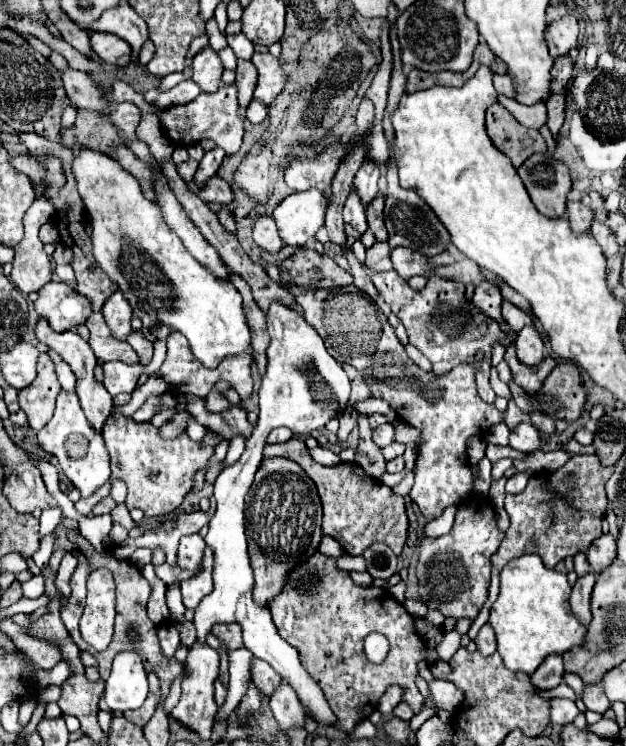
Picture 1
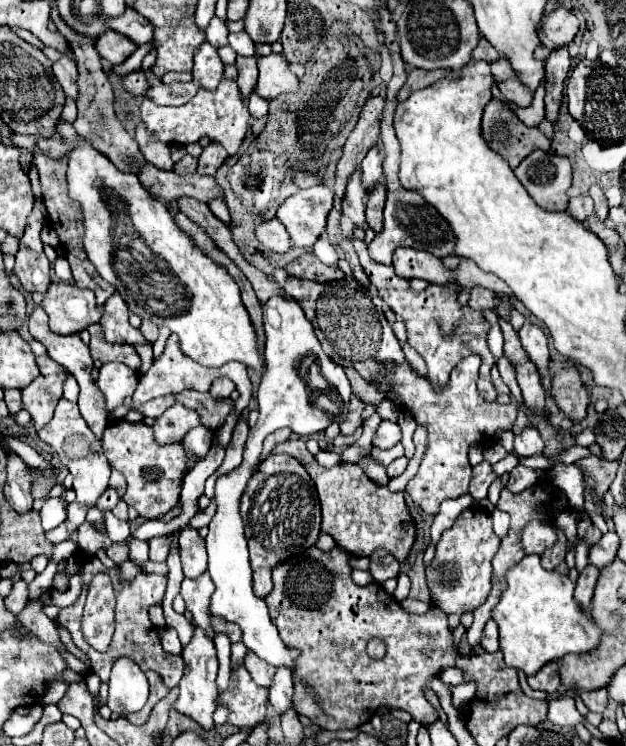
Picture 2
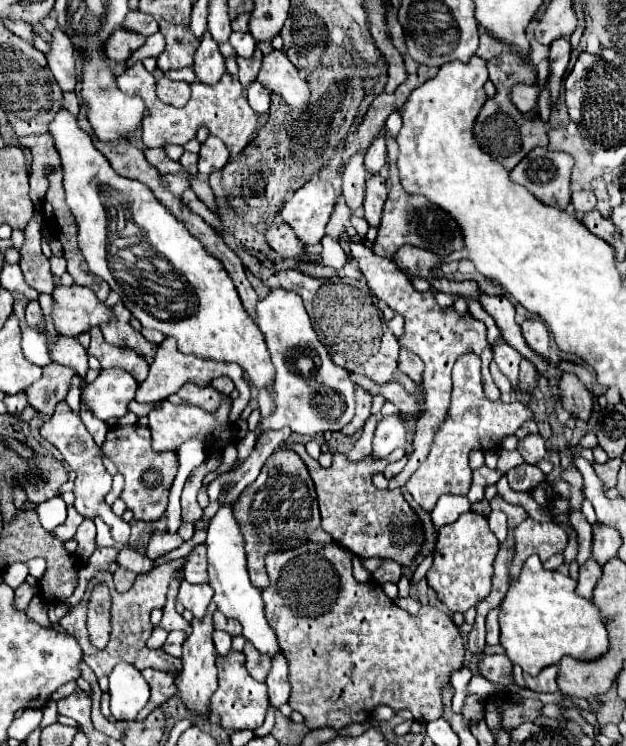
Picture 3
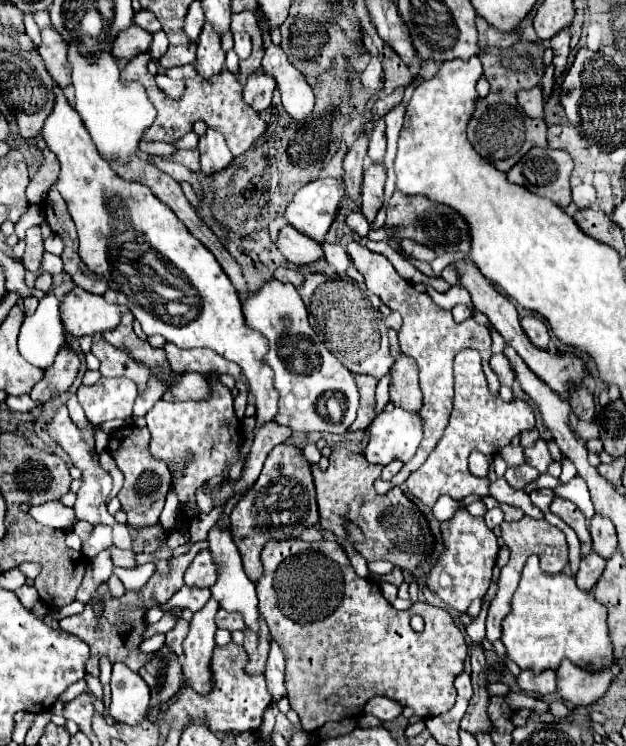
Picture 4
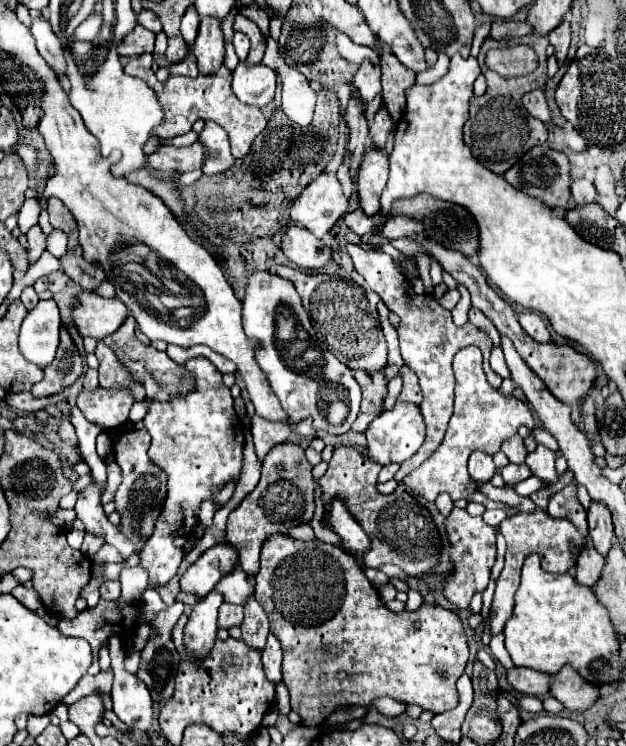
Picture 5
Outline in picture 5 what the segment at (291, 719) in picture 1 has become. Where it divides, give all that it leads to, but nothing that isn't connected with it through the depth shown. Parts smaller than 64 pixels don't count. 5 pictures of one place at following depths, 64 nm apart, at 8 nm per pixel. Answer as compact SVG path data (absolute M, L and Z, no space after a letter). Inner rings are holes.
M268 634L266 640L266 648L262 650L262 666L266 672L266 678L274 684L278 684L282 680L282 672L280 672L280 662L282 662L282 650L280 650L280 642L274 634Z

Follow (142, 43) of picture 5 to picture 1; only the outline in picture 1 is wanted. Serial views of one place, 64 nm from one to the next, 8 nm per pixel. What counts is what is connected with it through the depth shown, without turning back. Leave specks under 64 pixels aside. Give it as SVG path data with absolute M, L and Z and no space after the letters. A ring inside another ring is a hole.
M90 32L92 50L106 62L106 64L128 64L132 56L132 48L126 40L118 38L116 34L106 32Z

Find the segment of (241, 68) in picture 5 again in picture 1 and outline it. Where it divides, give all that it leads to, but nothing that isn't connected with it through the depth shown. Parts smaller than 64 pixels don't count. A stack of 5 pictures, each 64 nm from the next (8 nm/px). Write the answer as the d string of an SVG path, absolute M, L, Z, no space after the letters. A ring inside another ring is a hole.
M252 100L252 102L248 104L246 118L248 118L252 124L258 124L258 122L262 122L262 120L266 118L266 112L268 112L268 108L266 108L260 100Z

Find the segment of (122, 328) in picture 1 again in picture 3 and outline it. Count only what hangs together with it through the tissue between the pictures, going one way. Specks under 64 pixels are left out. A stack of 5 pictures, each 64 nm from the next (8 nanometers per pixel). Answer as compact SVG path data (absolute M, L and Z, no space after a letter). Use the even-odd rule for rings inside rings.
M116 304L112 306L114 312L116 312L116 320L112 324L102 324L100 330L104 334L104 340L114 344L114 346L126 346L126 348L132 348L134 352L138 352L140 356L150 356L154 358L156 356L156 350L158 346L156 344L150 344L140 332L136 332L132 326L130 326L130 318L132 314L128 312L128 308L124 308L124 304Z

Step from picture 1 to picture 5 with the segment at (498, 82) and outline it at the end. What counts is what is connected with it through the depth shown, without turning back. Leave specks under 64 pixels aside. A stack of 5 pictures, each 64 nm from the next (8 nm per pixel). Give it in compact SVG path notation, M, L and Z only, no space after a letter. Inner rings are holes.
M536 90L536 92L530 92L528 96L524 96L524 106L526 106L530 116L542 120L544 124L550 122L550 110L548 110L546 96L542 90Z

